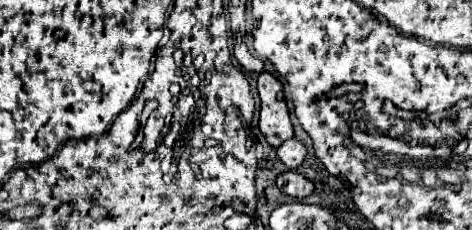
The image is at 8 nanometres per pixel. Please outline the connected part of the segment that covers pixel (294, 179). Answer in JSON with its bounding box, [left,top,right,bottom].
[277,172,313,198]

